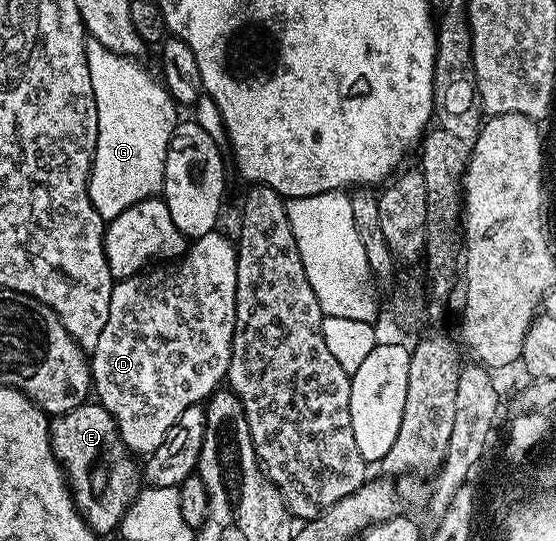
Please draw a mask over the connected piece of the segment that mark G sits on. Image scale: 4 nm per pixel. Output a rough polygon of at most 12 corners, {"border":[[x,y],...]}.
{"border":[[90,40],[90,199],[109,220],[161,195],[180,110]]}

